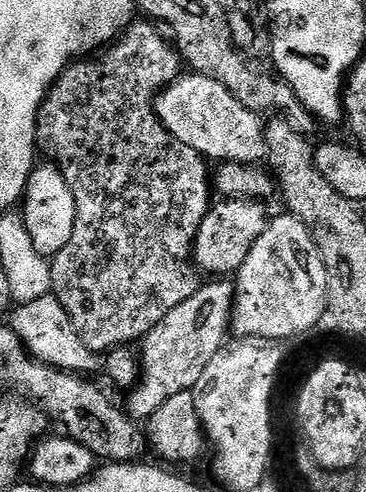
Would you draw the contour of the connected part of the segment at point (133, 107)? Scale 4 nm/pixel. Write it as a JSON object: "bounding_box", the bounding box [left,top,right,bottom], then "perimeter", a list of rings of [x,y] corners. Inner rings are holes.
{"bounding_box":[37,24,212,355],"perimeter":[[[131,24],[113,44],[103,48],[97,55],[91,56],[89,59],[78,59],[70,64],[58,76],[57,81],[50,88],[50,92],[42,101],[42,106],[38,109],[37,148],[40,150],[41,156],[42,153],[46,156],[43,158],[57,164],[72,191],[72,199],[76,203],[76,223],[72,227],[72,239],[68,239],[64,248],[54,254],[50,261],[52,292],[56,299],[60,299],[60,303],[64,303],[64,311],[68,311],[68,319],[72,319],[72,327],[76,327],[76,335],[80,335],[80,339],[84,339],[84,347],[88,347],[99,355],[105,354],[111,349],[130,347],[141,342],[142,338],[148,335],[148,331],[152,331],[152,327],[156,327],[156,323],[160,323],[160,319],[164,319],[164,315],[168,315],[168,311],[172,311],[172,307],[180,307],[180,303],[184,303],[184,299],[192,299],[192,295],[196,295],[200,284],[200,273],[192,260],[194,240],[200,231],[200,223],[204,223],[204,215],[212,204],[212,196],[210,197],[210,193],[212,194],[212,173],[211,170],[206,170],[207,158],[194,151],[192,147],[177,141],[162,126],[153,107],[156,94],[173,81],[178,80],[183,72],[184,62],[178,50],[167,38],[165,41],[157,33],[159,30],[153,24],[138,24]]]}

